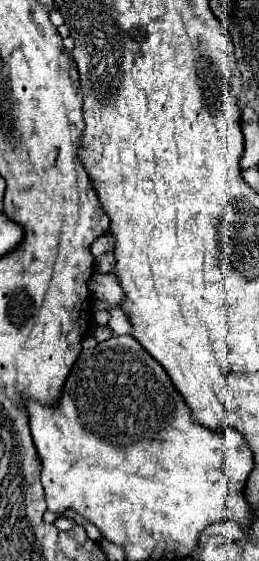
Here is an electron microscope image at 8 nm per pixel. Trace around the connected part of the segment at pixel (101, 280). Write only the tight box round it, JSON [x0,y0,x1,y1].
[89,272,123,306]

